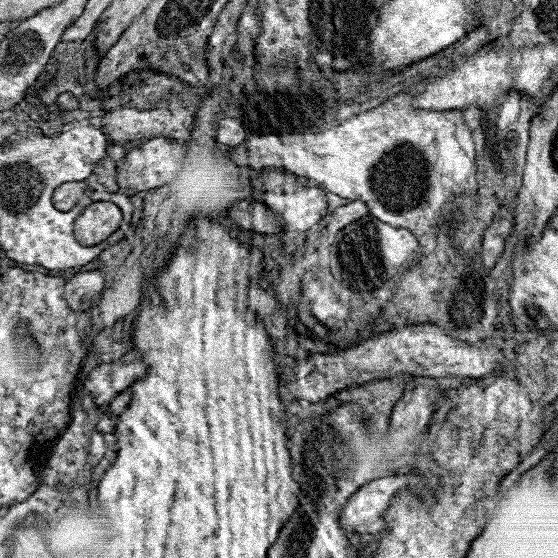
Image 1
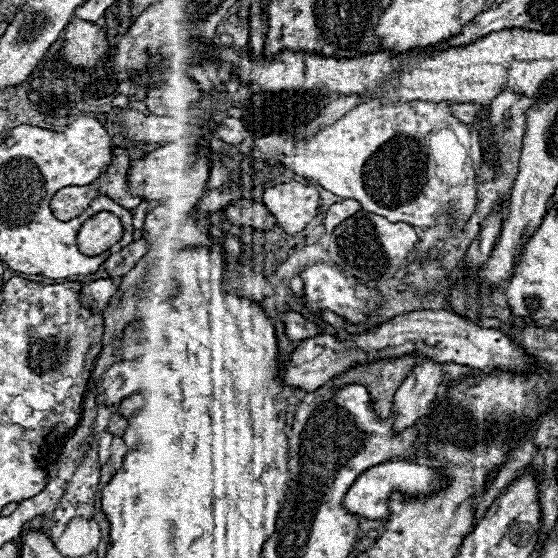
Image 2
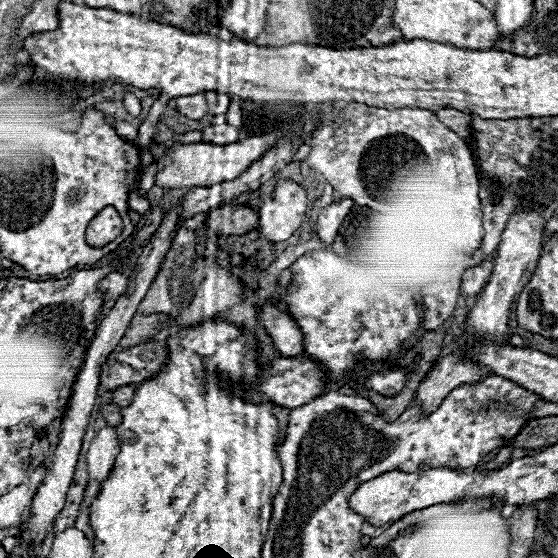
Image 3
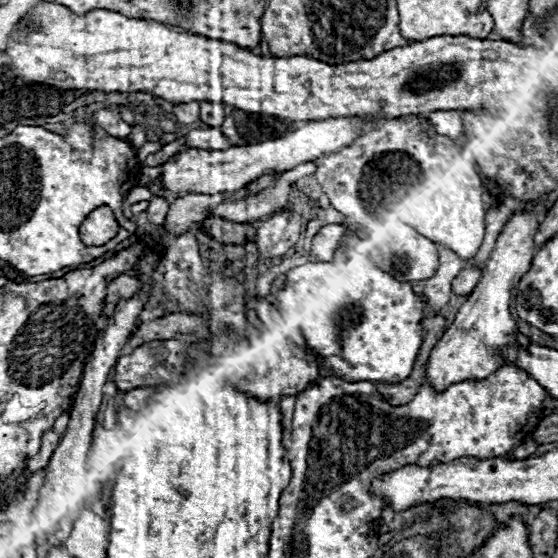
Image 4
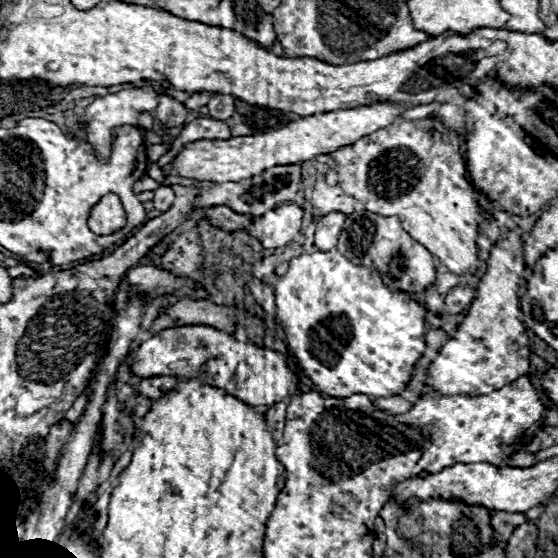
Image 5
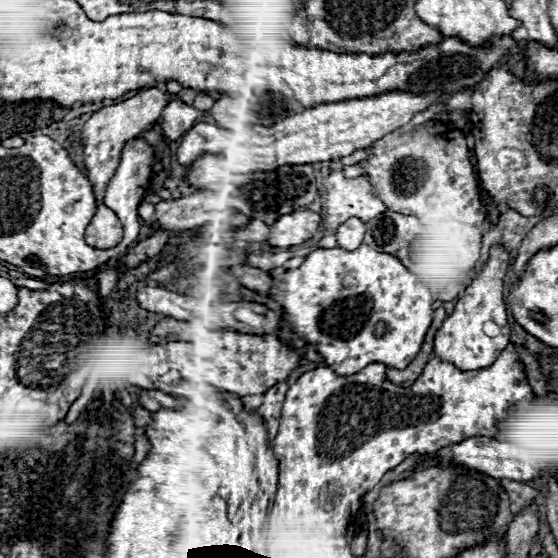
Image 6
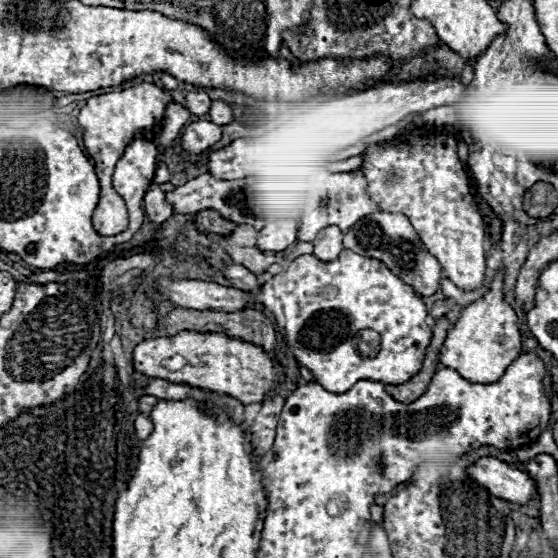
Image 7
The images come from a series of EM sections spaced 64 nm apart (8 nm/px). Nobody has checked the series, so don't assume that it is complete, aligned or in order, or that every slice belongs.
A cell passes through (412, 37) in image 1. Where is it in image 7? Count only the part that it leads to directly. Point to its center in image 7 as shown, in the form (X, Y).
(466, 24)

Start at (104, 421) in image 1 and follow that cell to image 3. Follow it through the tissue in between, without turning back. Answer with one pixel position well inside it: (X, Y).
(114, 415)

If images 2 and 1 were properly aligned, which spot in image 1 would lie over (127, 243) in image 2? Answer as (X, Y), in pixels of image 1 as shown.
(125, 231)

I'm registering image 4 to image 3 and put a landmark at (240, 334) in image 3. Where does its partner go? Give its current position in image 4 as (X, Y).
(246, 337)

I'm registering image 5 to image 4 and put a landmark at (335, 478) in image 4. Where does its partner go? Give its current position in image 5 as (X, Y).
(333, 483)

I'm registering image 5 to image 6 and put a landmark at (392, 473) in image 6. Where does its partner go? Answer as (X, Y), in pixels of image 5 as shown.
(402, 489)

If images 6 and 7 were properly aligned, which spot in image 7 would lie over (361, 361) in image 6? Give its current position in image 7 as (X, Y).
(351, 379)

